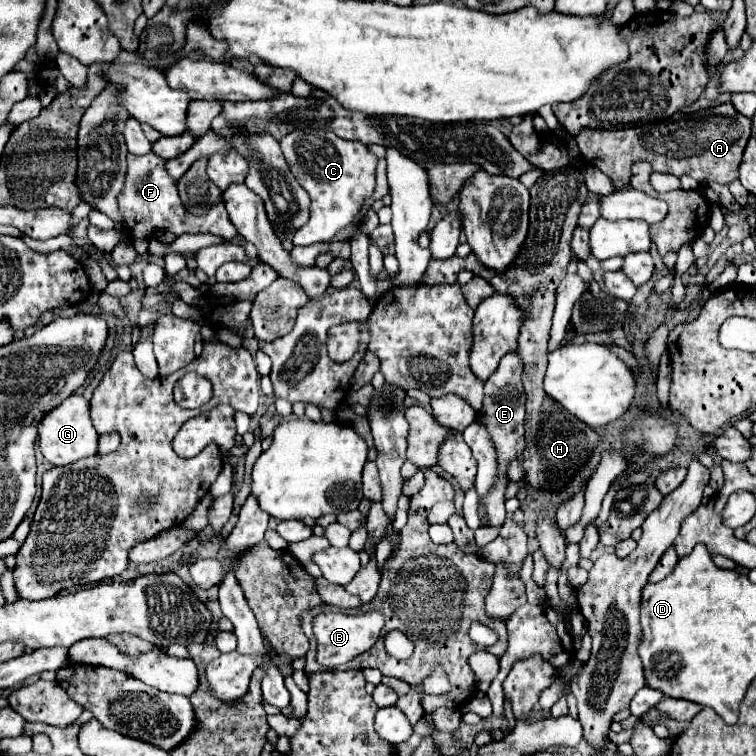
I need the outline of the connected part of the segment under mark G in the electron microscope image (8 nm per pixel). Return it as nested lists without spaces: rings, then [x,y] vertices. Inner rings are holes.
[[[79,393],[69,395],[61,405],[57,405],[53,411],[49,411],[49,415],[45,415],[45,419],[41,419],[41,423],[37,423],[37,445],[43,453],[43,457],[51,465],[69,465],[73,461],[95,455],[97,439],[99,439],[99,435],[93,429],[91,419],[89,419],[89,401]]]

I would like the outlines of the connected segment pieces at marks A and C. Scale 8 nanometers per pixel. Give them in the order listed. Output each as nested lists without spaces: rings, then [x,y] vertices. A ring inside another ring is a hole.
[[[723,103],[699,113],[675,113],[673,117],[649,123],[645,127],[631,127],[619,131],[595,131],[583,129],[575,141],[581,155],[607,177],[611,177],[615,189],[629,185],[631,163],[649,161],[655,171],[673,175],[691,175],[699,183],[731,183],[739,177],[737,167],[743,157],[745,143],[751,135],[751,119],[739,115],[731,103]]]
[[[295,129],[281,139],[281,149],[291,173],[311,197],[311,219],[295,235],[295,245],[311,245],[331,241],[339,231],[345,231],[359,219],[361,205],[375,191],[377,157],[359,141],[347,141],[329,129]]]

